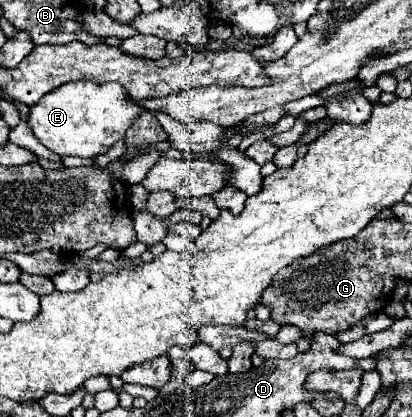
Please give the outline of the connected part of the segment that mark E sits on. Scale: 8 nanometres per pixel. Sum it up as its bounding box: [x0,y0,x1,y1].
[28,82,144,158]

